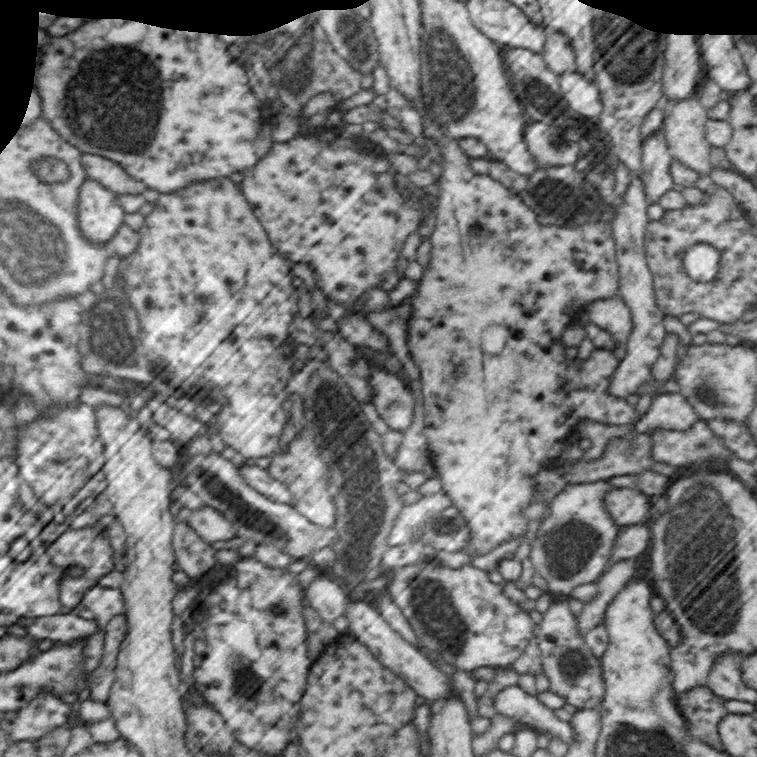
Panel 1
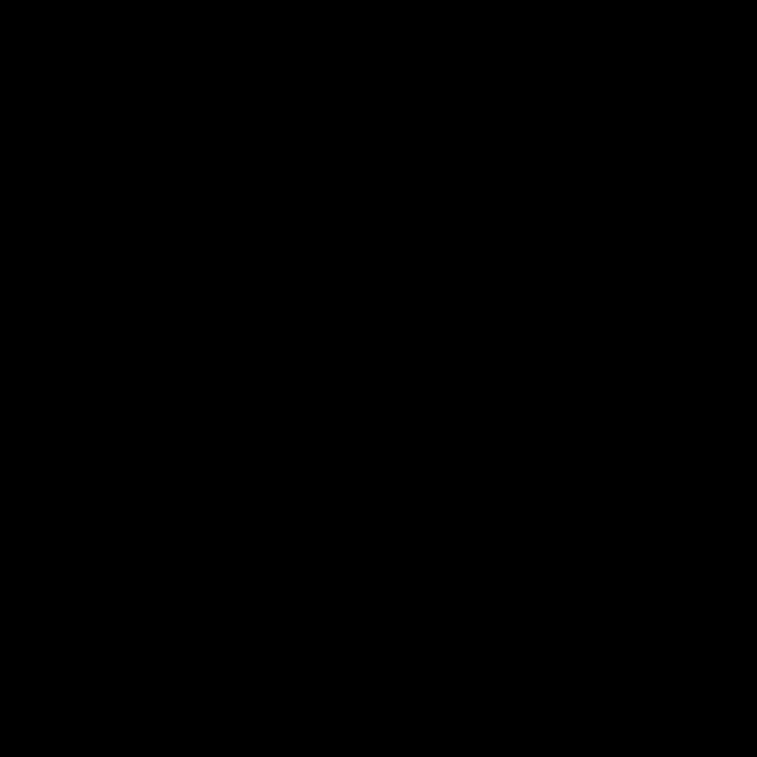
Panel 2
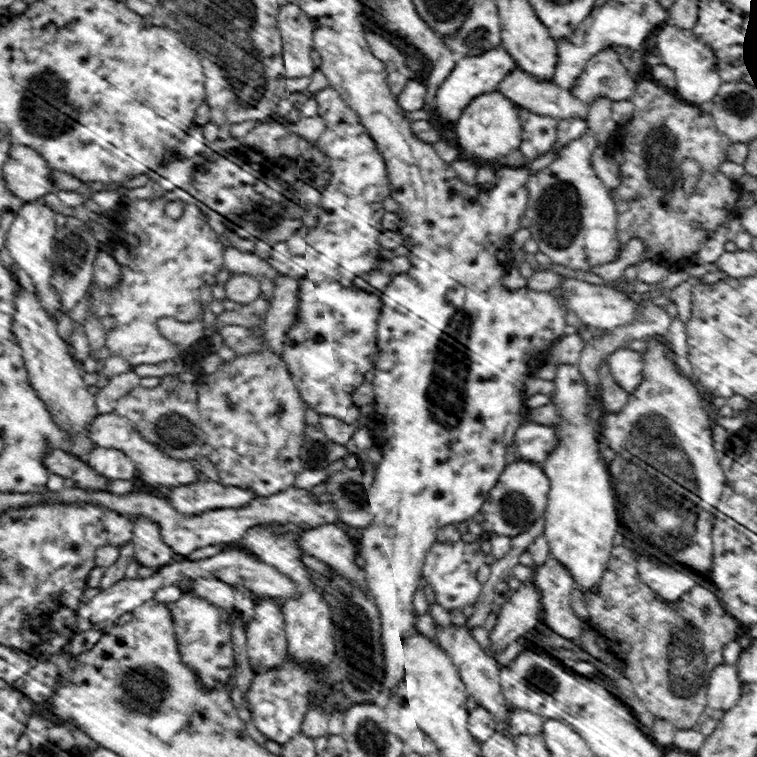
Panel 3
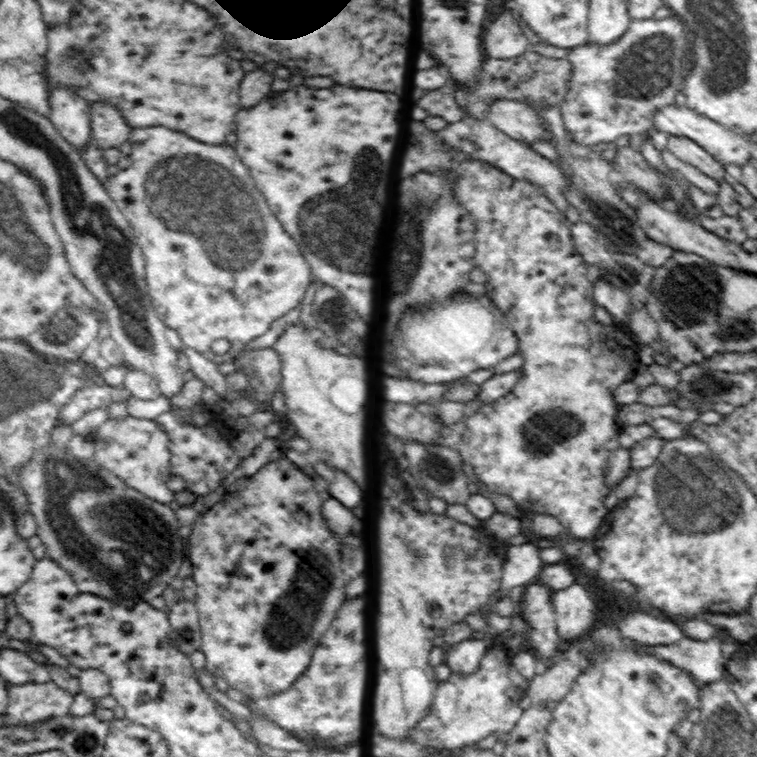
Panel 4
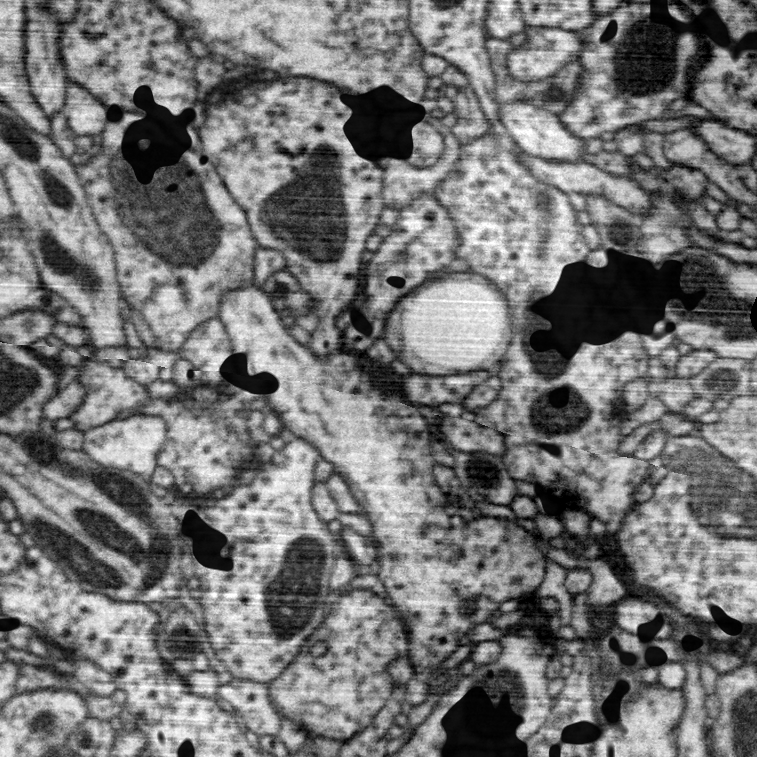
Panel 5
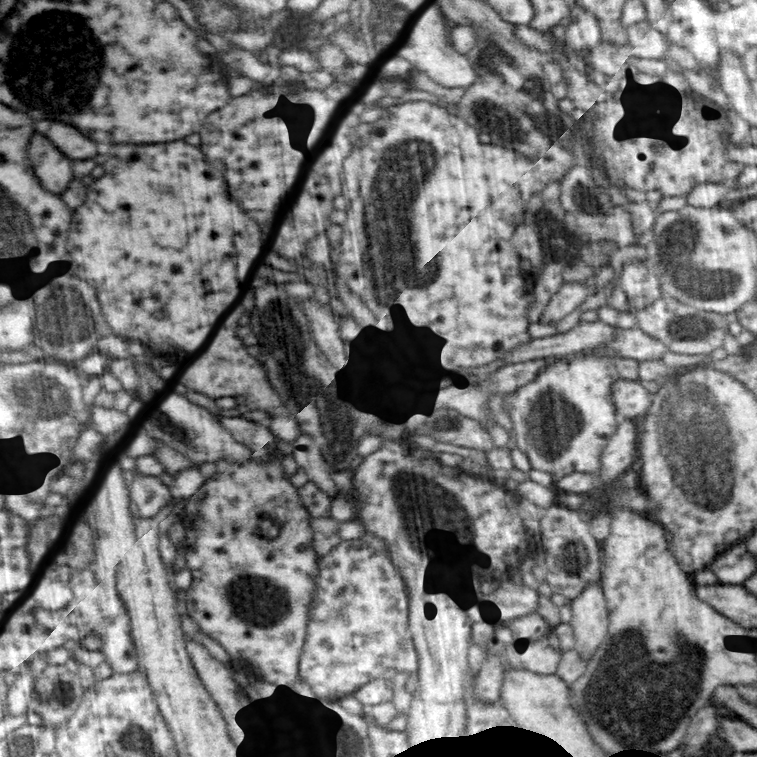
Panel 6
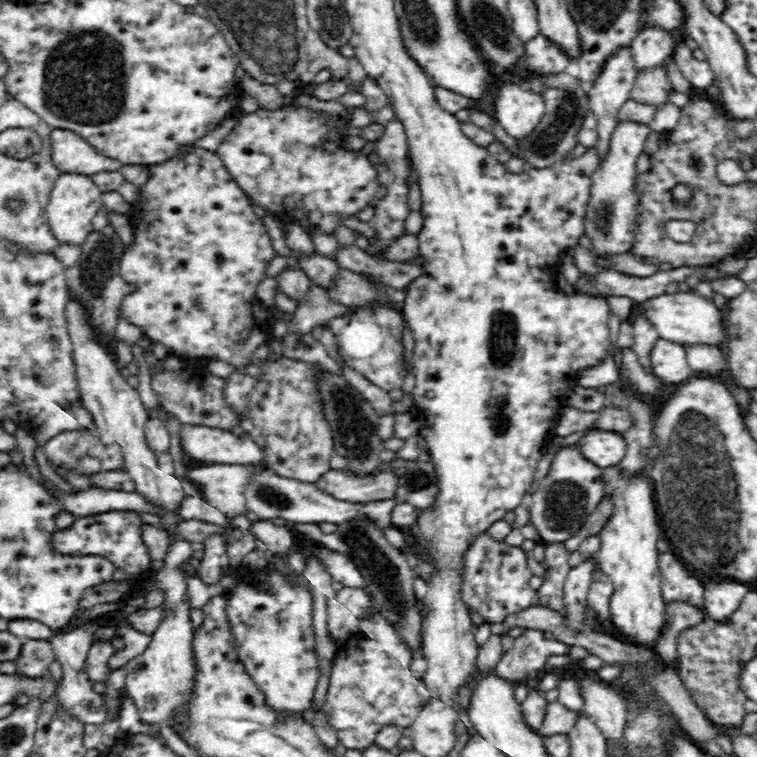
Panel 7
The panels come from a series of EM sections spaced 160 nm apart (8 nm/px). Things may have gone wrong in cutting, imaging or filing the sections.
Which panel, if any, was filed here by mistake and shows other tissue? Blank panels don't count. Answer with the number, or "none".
none

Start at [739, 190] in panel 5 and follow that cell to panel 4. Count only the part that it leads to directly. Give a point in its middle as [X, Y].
[688, 151]

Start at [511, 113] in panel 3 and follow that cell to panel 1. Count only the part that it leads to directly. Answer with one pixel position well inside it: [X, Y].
[537, 135]

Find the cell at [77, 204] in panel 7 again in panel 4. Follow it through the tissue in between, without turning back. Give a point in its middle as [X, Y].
[70, 113]

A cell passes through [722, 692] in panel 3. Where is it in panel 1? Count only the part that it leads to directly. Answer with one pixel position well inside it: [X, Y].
[743, 736]

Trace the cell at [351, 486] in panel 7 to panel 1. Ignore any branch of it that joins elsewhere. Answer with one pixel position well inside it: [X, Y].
[413, 517]

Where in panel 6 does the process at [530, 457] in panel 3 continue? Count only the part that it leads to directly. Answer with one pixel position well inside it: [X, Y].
[631, 399]

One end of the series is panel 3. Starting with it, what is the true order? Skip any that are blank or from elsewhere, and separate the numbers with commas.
3, 7, 1, 6, 4, 5

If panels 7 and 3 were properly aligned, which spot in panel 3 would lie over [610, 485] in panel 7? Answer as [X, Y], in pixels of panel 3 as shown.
[561, 477]

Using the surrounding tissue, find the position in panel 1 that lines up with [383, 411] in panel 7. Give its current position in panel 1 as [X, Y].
[394, 459]

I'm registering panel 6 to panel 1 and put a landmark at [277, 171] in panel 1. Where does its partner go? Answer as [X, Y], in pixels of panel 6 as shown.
[233, 134]

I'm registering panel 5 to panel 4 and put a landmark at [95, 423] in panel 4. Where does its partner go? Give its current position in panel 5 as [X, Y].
[95, 425]

